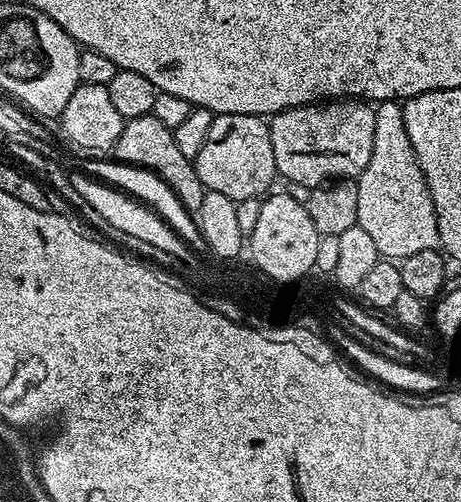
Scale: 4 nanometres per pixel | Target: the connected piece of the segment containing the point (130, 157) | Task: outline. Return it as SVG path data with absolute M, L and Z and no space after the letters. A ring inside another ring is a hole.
M150 113L124 121L121 136L117 136L113 158L120 163L151 170L172 189L187 211L194 212L197 208L201 208L201 196L205 188L197 176L194 161L181 156L175 132L165 124L161 124L161 120L157 120Z

